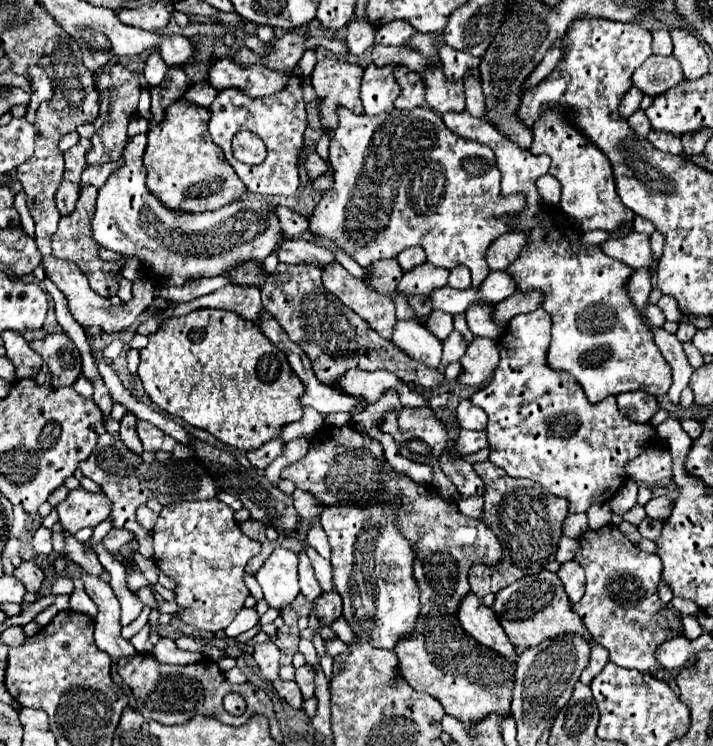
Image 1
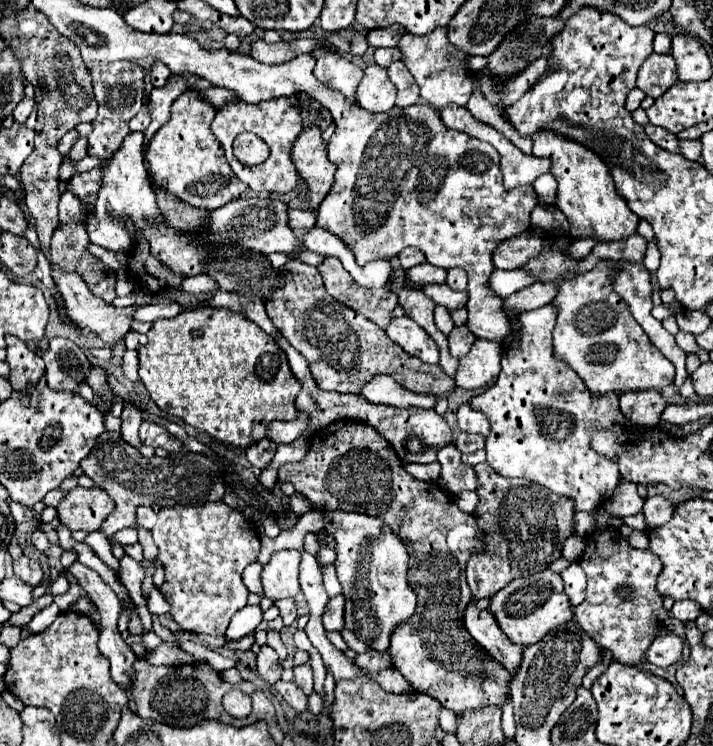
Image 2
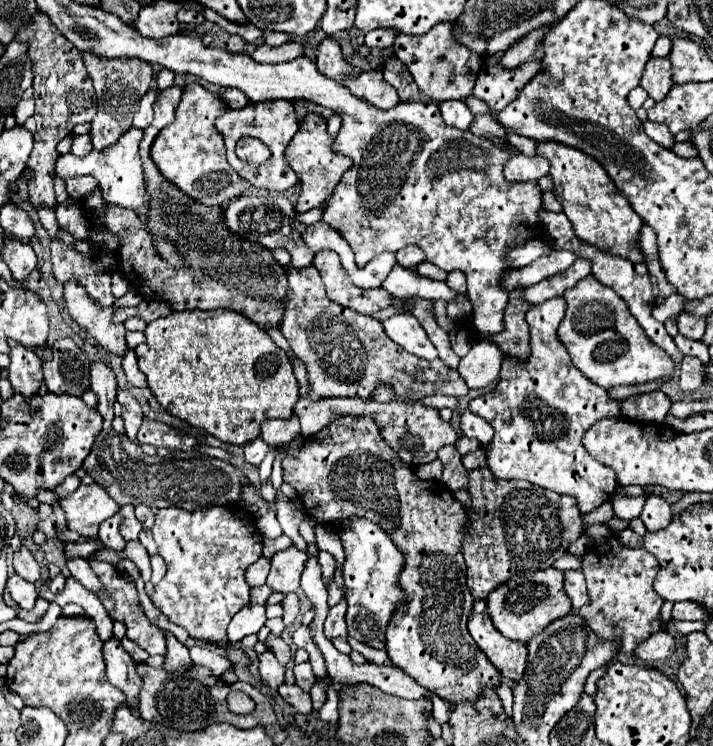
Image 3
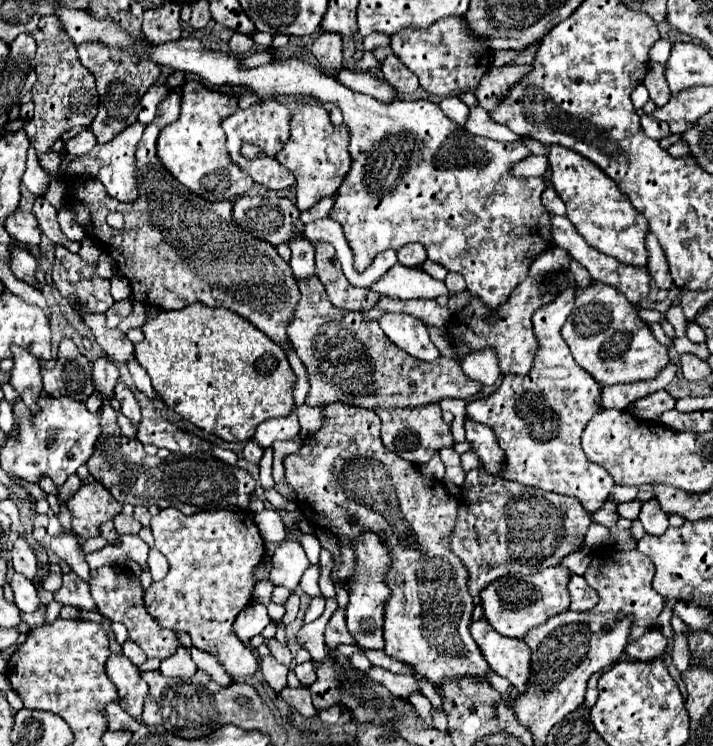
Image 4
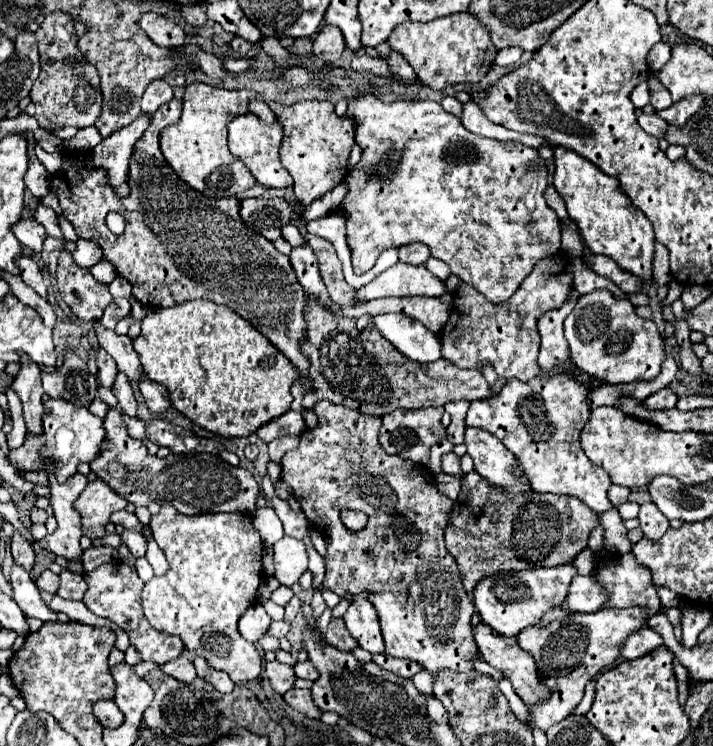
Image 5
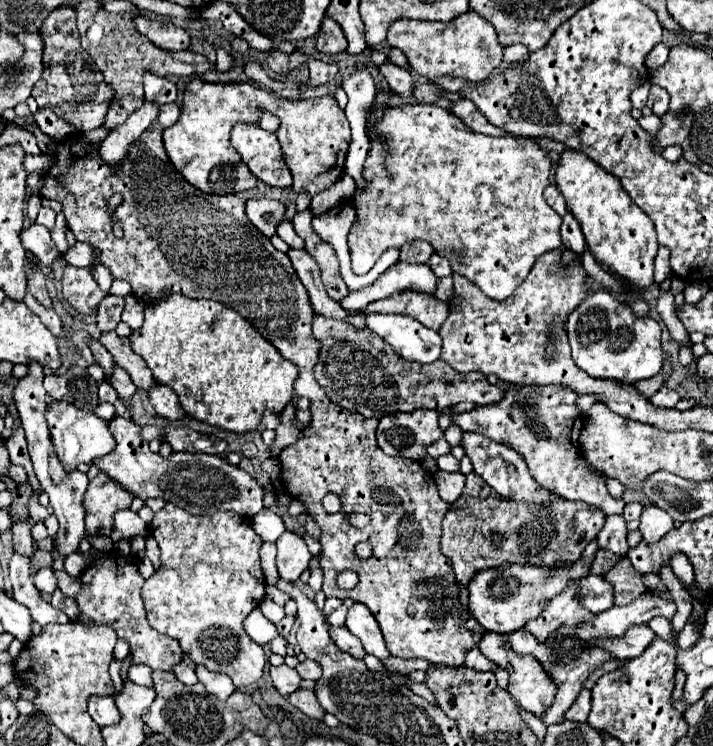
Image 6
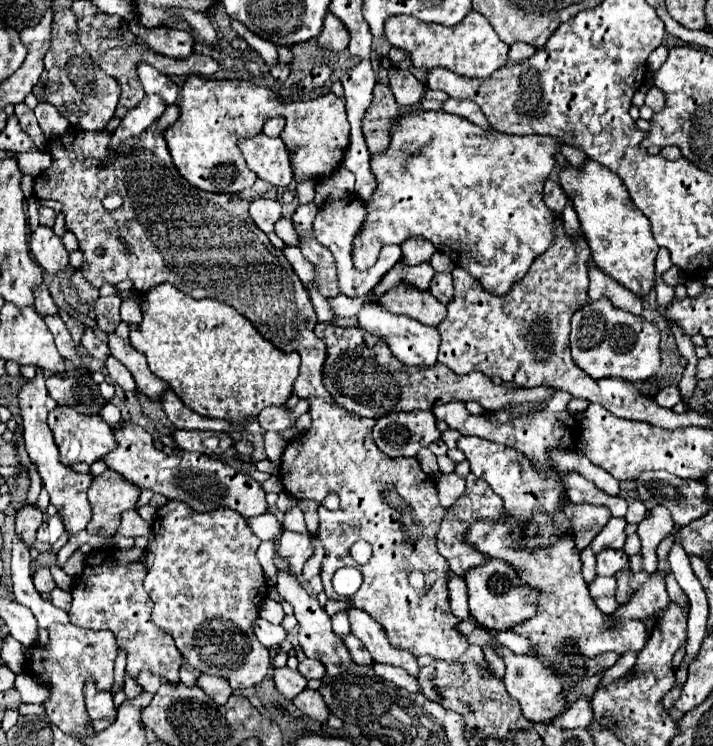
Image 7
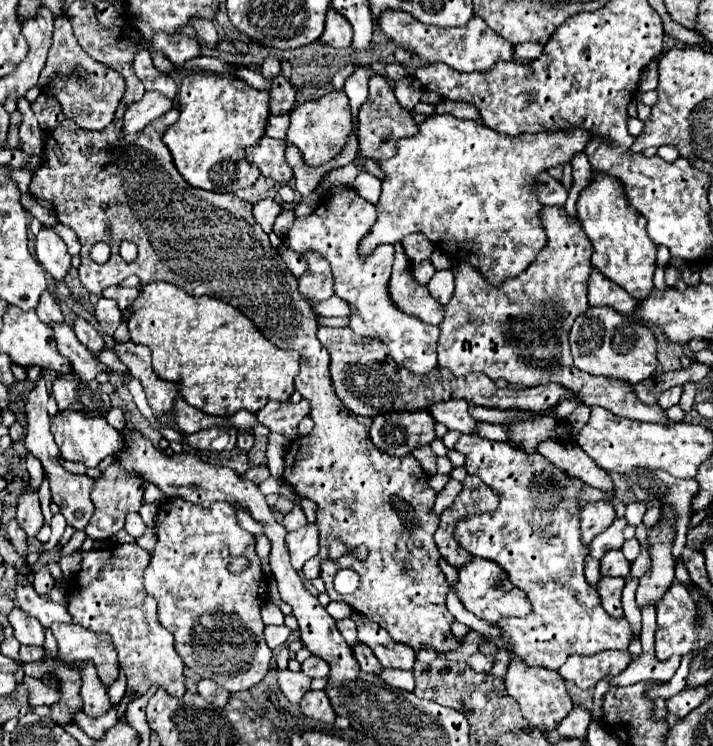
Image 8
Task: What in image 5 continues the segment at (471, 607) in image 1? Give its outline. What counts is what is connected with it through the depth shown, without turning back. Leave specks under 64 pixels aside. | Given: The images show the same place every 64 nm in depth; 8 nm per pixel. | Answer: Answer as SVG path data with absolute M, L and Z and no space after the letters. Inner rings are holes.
M478 624L474 630L474 638L478 644L478 650L482 654L482 658L498 668L504 676L510 678L512 682L512 690L522 698L522 702L526 706L534 706L538 700L546 700L550 698L550 688L542 686L538 680L538 670L536 670L536 662L528 652L520 652L520 648L516 648L516 640L508 638L508 636L500 636L498 632L492 632L492 628L488 628L486 624Z

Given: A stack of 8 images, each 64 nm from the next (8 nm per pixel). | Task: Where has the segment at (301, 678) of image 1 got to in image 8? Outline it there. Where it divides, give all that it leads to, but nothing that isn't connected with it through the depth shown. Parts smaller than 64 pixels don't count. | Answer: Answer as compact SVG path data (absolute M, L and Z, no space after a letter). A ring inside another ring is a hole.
M310 656L308 660L302 662L302 672L312 676L312 678L324 678L330 672L330 666L326 660L318 658L318 656Z

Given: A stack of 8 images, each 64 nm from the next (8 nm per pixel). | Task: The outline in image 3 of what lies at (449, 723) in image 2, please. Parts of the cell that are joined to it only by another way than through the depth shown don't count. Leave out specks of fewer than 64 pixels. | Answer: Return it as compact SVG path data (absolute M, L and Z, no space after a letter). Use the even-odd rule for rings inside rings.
M428 694L428 698L432 700L432 716L434 716L434 720L438 724L448 722L448 710L450 710L450 706L440 696L436 696L436 694Z

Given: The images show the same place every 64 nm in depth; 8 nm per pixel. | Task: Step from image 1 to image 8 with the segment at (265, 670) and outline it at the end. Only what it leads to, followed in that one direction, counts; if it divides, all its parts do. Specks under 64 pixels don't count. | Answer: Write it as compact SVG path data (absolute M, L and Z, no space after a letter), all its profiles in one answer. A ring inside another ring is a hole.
M280 670L280 674L278 674L278 686L280 686L282 694L294 704L298 704L302 700L302 696L310 690L310 682L312 682L312 678L302 672Z

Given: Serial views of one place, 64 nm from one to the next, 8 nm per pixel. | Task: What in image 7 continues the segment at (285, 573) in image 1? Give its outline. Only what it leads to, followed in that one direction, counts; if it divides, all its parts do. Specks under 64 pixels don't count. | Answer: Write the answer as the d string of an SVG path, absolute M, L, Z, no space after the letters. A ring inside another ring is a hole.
M284 530L282 538L280 538L280 550L278 552L280 552L280 556L284 556L290 562L292 572L296 576L300 576L302 574L302 566L314 554L312 536L310 534L298 534L298 532Z

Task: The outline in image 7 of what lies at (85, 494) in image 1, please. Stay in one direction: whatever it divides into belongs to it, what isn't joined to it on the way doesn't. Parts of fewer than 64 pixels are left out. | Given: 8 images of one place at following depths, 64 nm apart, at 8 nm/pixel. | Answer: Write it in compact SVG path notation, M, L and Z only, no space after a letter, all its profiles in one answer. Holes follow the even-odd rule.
M106 470L96 476L88 490L92 520L86 530L96 536L114 536L120 526L122 512L134 510L138 496L140 488L114 470Z

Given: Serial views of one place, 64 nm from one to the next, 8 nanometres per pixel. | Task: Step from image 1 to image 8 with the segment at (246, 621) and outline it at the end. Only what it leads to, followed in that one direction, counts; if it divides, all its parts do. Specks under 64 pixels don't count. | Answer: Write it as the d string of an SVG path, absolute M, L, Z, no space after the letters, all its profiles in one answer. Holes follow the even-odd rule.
M284 624L282 626L266 626L264 628L264 638L266 638L266 642L268 642L268 646L272 650L284 646L288 642L290 634L292 634L292 630L288 626L284 626Z

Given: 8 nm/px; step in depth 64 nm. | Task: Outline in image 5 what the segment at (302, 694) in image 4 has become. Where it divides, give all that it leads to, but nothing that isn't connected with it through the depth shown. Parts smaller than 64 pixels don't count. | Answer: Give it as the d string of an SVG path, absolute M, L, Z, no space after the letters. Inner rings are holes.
M292 688L292 690L288 690L288 692L284 694L284 700L286 700L286 704L290 704L290 706L296 708L298 712L306 714L308 718L320 718L320 708L314 704L310 690Z

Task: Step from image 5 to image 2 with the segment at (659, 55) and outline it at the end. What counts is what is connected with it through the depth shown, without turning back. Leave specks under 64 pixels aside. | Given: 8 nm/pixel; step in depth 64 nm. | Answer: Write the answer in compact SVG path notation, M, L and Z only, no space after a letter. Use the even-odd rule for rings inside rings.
M656 34L654 38L654 52L656 54L670 54L670 36L668 34Z

